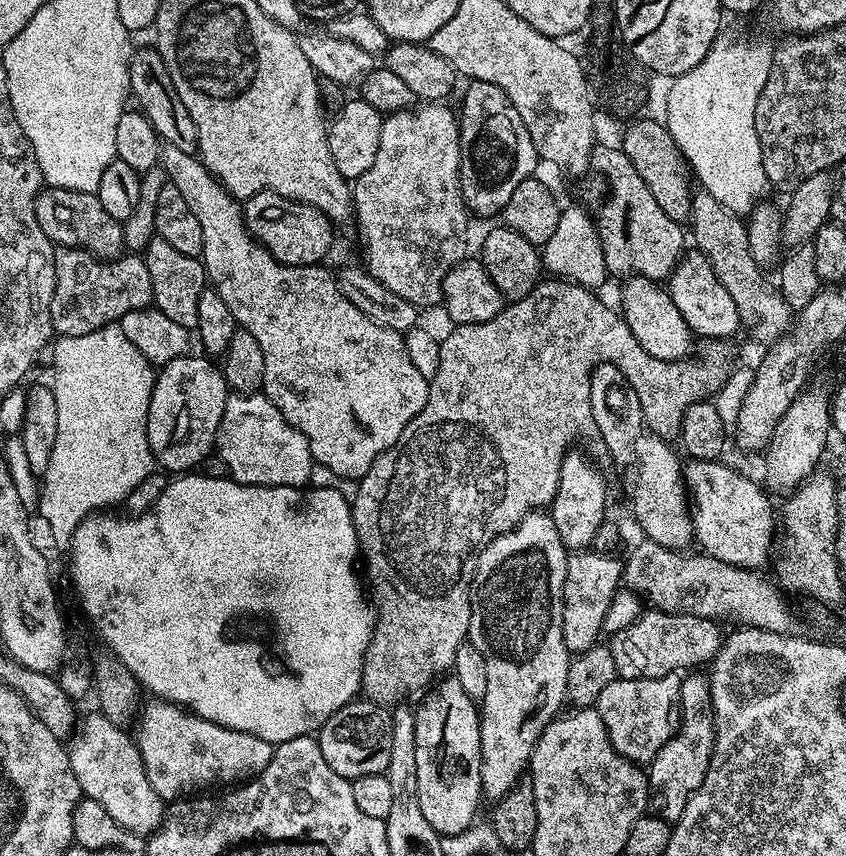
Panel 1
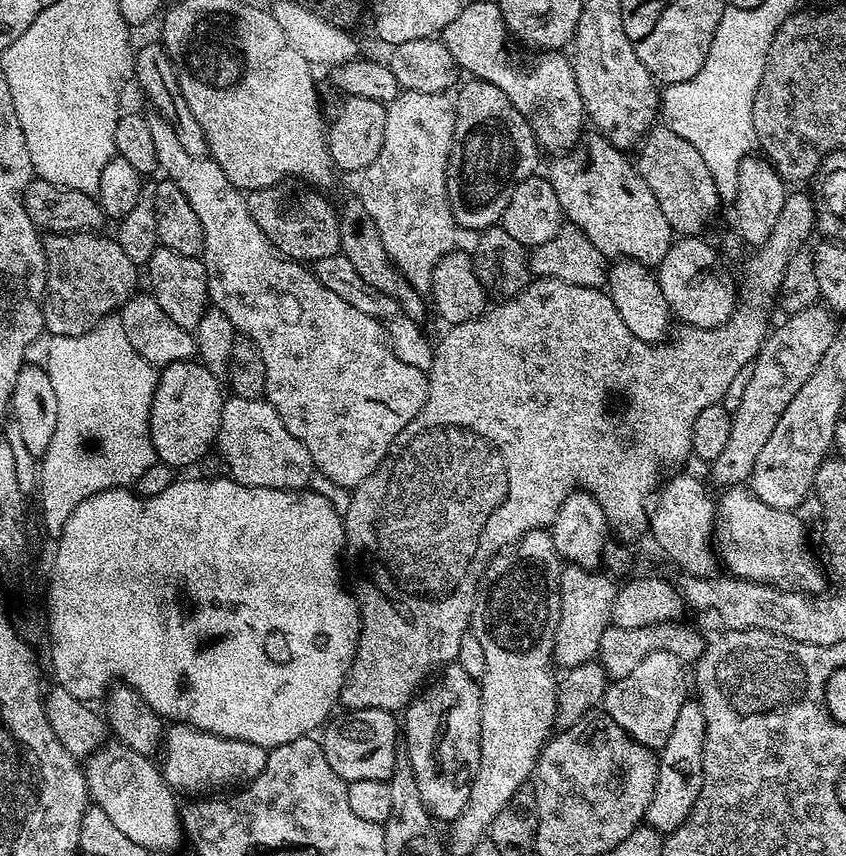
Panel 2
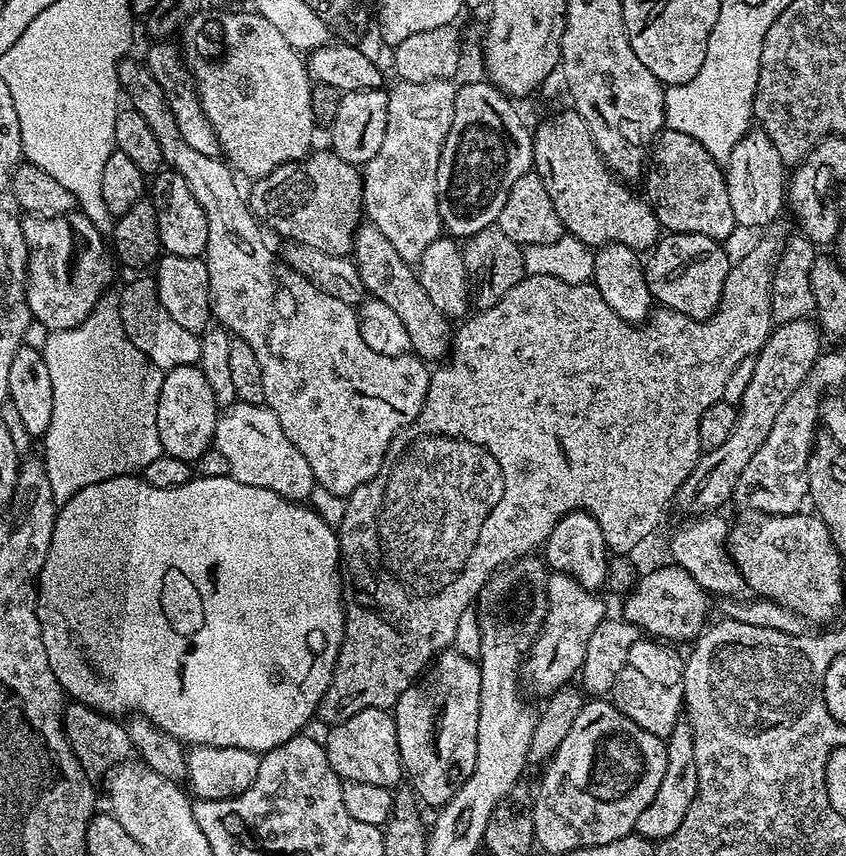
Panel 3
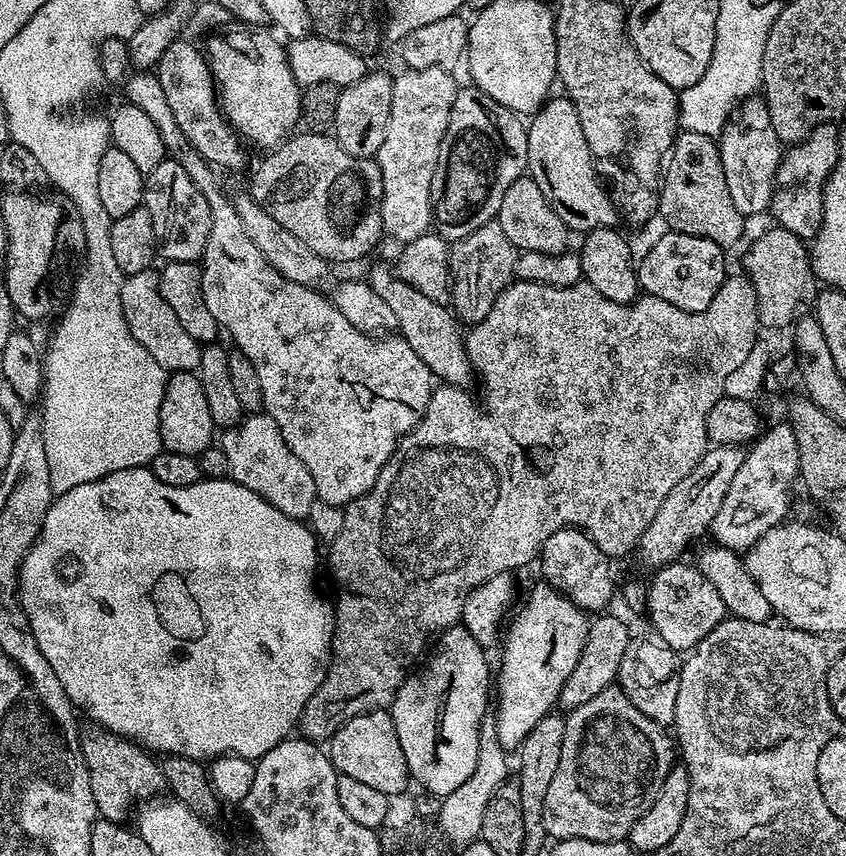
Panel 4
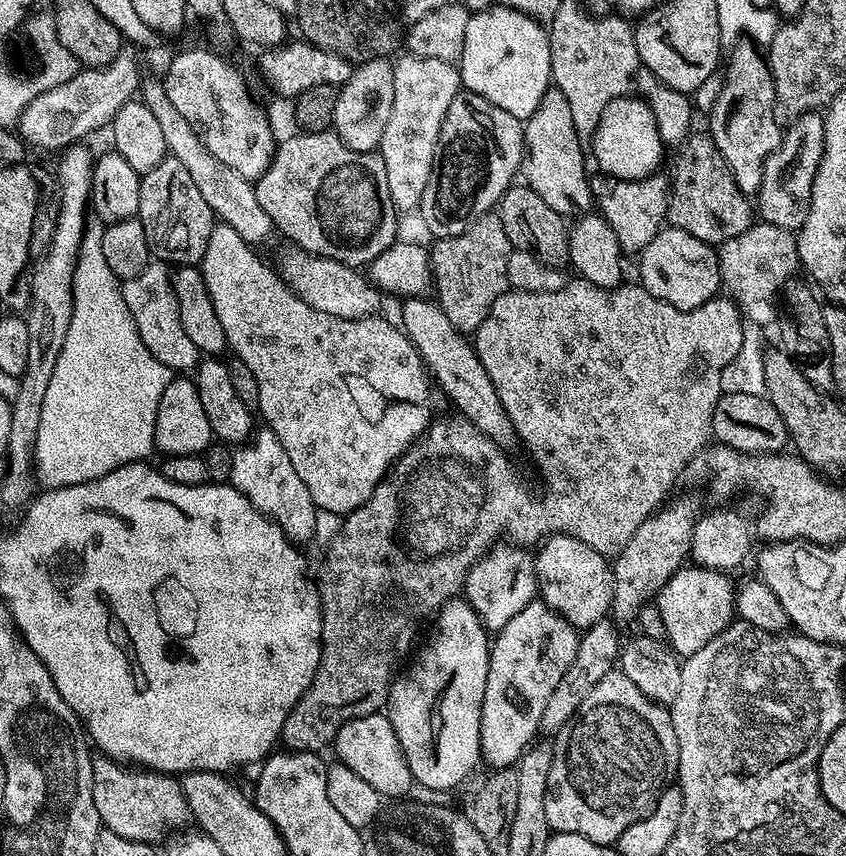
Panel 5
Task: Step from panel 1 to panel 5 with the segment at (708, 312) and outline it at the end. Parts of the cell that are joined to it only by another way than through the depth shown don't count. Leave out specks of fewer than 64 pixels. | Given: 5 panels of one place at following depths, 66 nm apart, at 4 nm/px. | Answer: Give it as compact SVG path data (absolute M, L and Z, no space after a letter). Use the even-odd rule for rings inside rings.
M671 226L661 227L658 235L639 253L638 260L638 280L642 287L654 294L654 298L670 302L670 306L683 312L715 300L721 291L720 257L717 249L694 238L694 234L686 234L686 230L678 230Z

